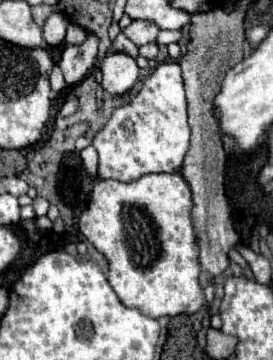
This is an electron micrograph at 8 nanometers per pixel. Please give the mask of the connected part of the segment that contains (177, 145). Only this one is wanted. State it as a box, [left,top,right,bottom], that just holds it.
[93,64,189,182]

